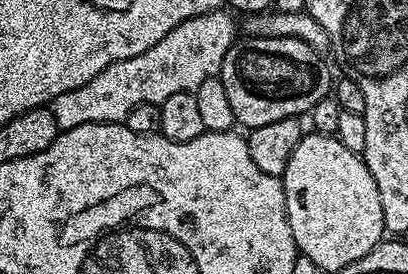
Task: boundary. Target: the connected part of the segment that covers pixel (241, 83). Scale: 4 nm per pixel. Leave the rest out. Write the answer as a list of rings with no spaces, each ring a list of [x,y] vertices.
[[[243,36],[236,40],[229,48],[229,52],[225,52],[225,60],[217,75],[221,84],[225,84],[225,93],[229,96],[229,104],[233,107],[236,123],[240,127],[247,126],[248,131],[253,131],[277,120],[306,115],[317,104],[317,100],[328,97],[333,90],[331,70],[323,63],[323,57],[320,51],[309,48],[309,44],[296,38]]]

